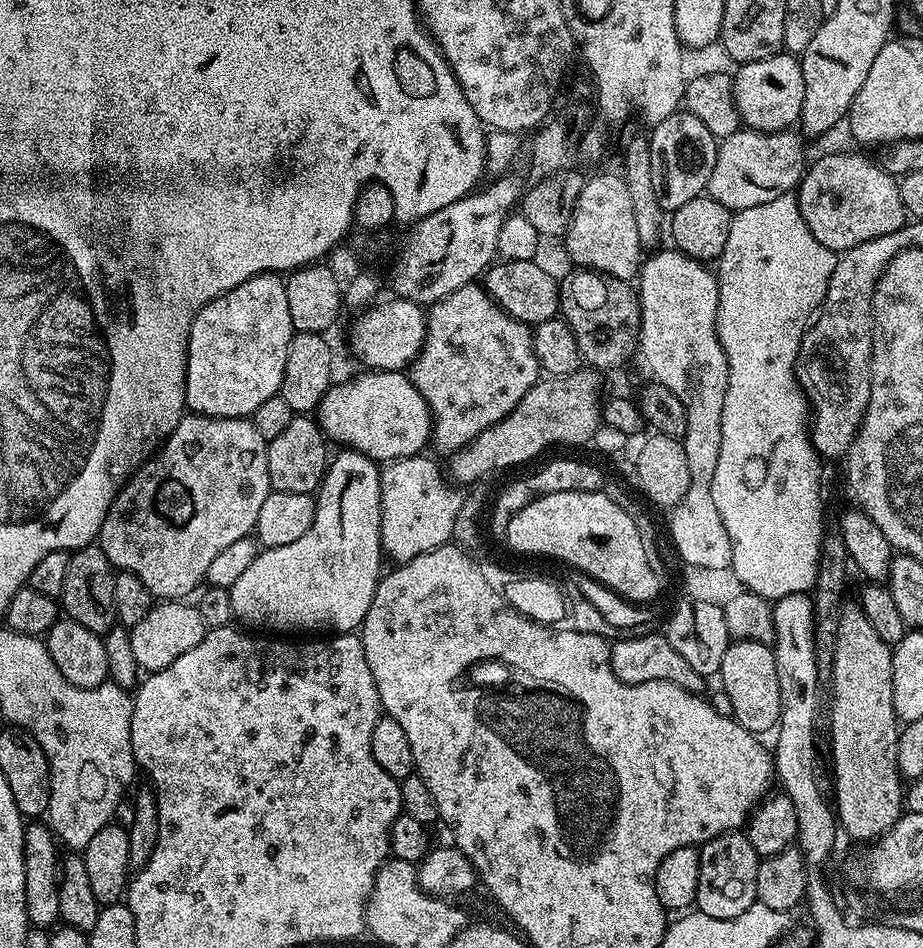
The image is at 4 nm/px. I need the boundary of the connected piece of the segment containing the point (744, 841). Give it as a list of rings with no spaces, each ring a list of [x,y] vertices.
[[[743,831],[724,832],[699,845],[698,890],[695,907],[710,918],[738,918],[742,910],[757,903],[758,866],[761,857],[756,855]]]

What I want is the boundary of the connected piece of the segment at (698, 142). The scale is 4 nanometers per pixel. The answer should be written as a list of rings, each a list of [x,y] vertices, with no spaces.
[[[686,110],[670,114],[670,118],[658,122],[651,129],[650,169],[658,204],[665,214],[676,212],[678,206],[686,206],[690,198],[705,195],[710,174],[714,169],[717,145],[716,136],[710,134],[710,130],[706,130],[706,125]]]

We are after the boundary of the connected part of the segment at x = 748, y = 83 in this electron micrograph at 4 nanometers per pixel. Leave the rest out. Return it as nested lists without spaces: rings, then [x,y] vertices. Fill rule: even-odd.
[[[777,54],[770,58],[741,64],[732,76],[734,102],[738,106],[741,125],[758,132],[783,132],[800,119],[804,79],[799,59],[791,54]]]

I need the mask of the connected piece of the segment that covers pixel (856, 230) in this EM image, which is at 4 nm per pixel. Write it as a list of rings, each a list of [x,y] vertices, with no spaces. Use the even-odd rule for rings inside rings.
[[[832,152],[829,156],[820,156],[807,165],[803,180],[798,185],[800,213],[810,226],[810,234],[822,246],[834,253],[845,252],[854,246],[862,246],[862,242],[870,242],[870,238],[882,238],[882,234],[894,234],[906,222],[906,213],[902,206],[902,194],[897,177],[881,168],[879,163],[867,160],[864,156],[855,156],[852,152]]]

